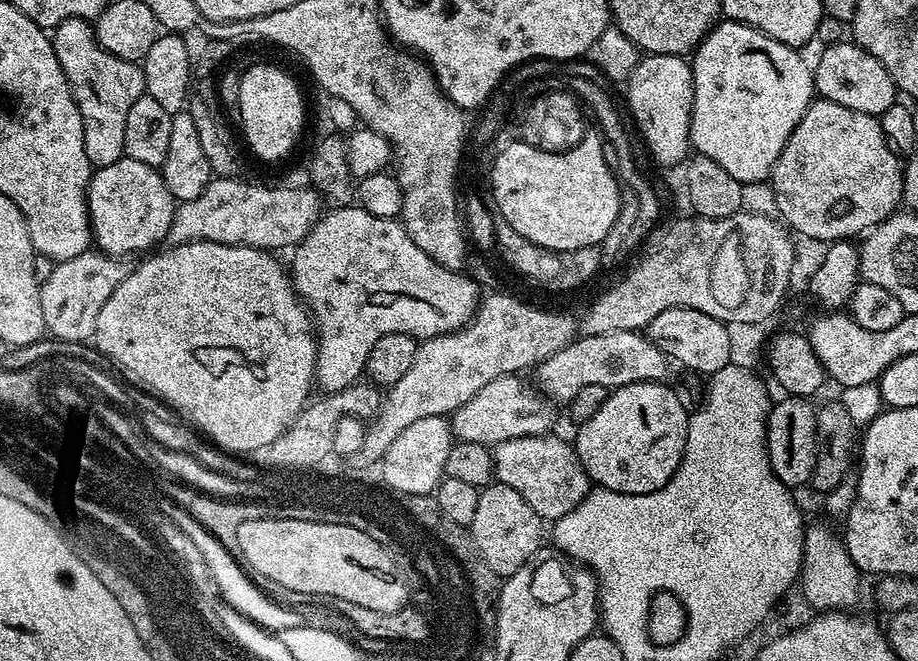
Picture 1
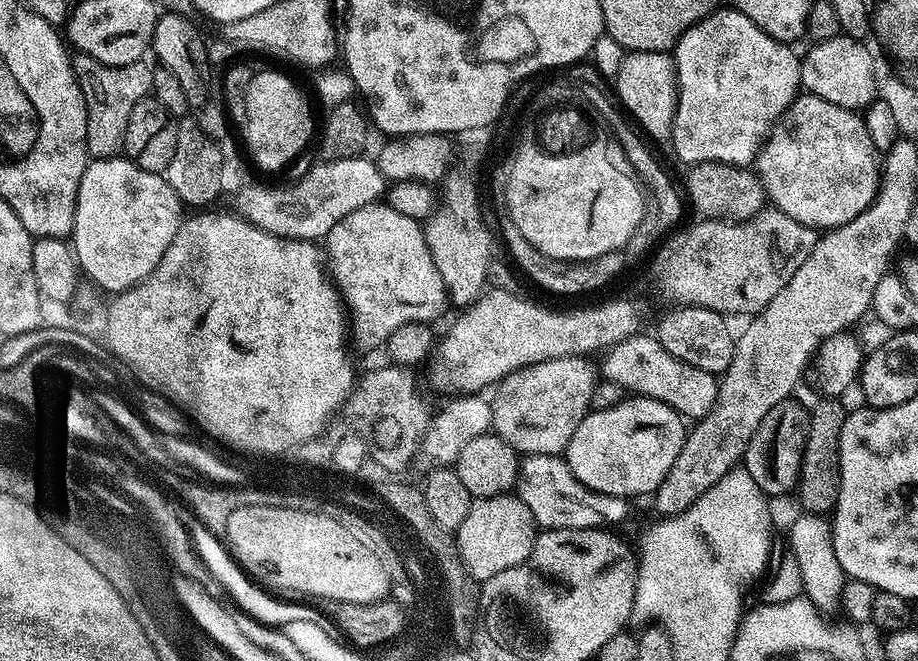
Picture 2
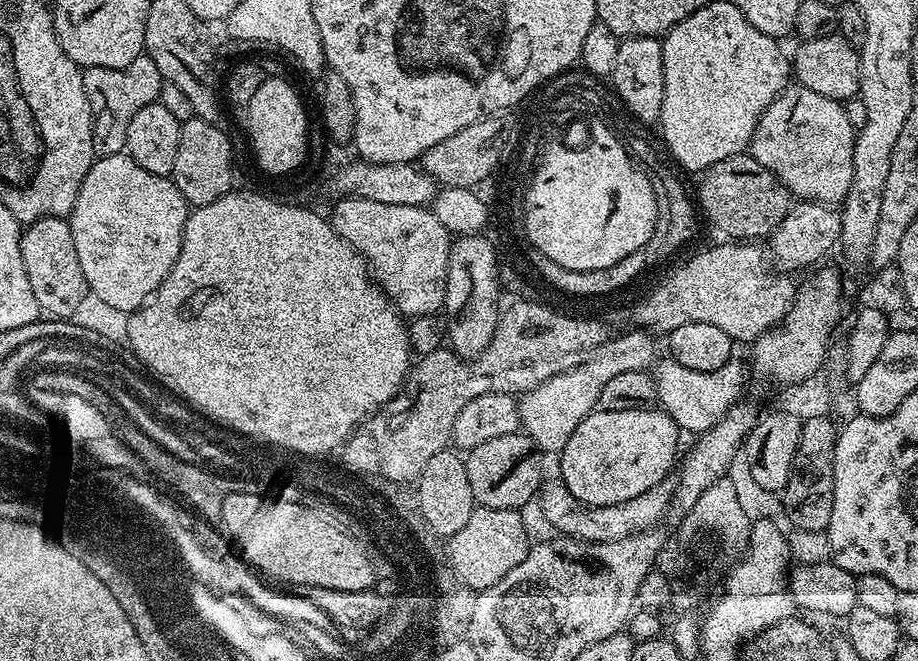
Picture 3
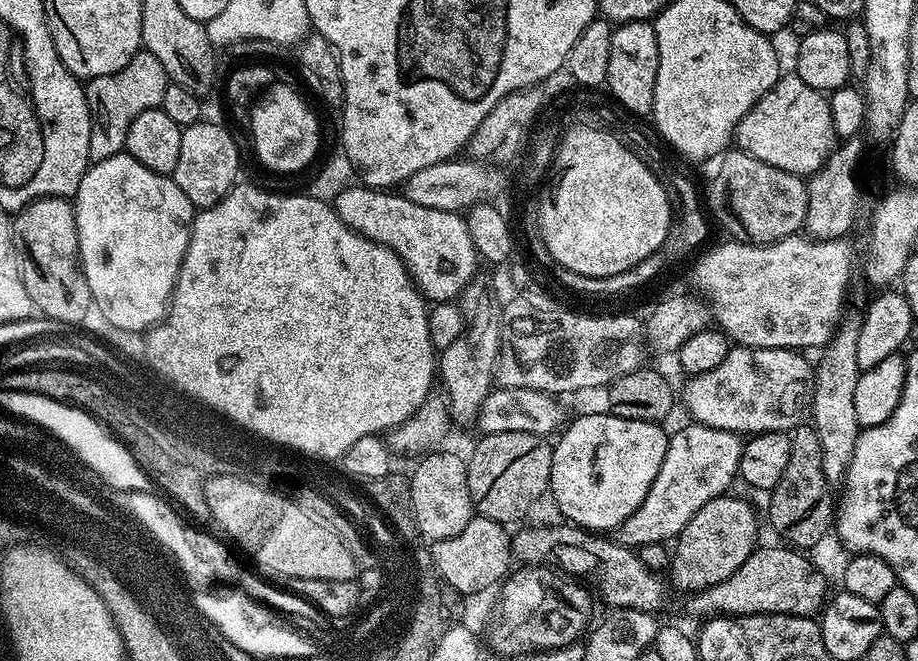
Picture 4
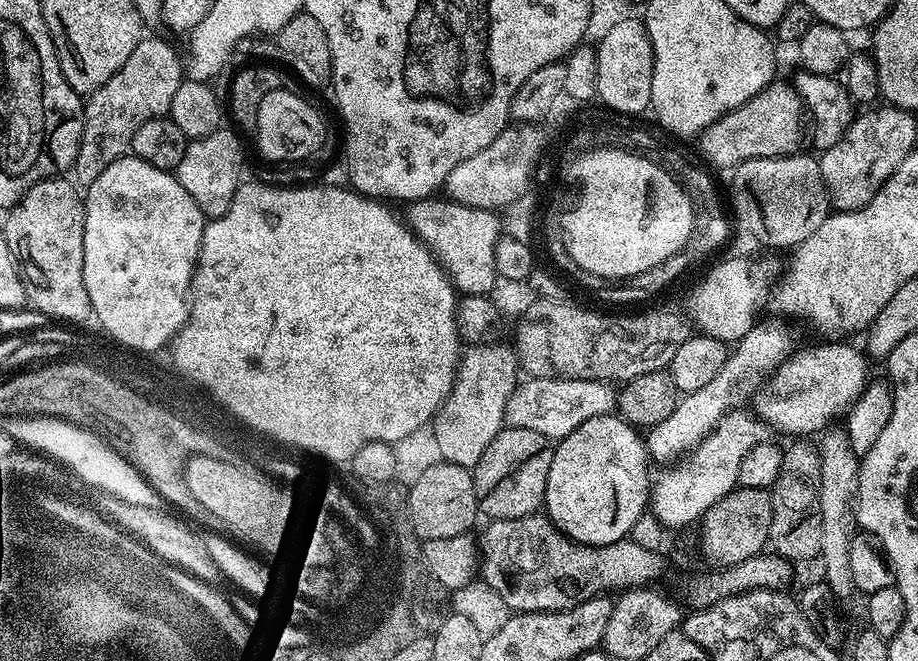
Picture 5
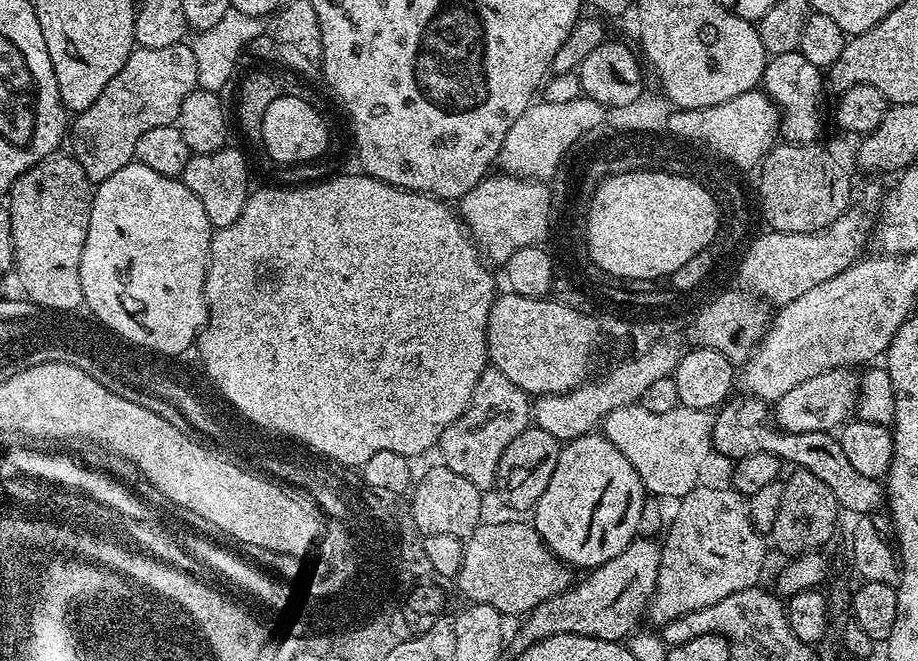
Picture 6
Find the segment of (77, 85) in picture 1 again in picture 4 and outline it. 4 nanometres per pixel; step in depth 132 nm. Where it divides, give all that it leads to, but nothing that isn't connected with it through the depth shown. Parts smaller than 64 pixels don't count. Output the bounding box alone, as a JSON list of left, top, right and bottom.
[84,50,169,162]

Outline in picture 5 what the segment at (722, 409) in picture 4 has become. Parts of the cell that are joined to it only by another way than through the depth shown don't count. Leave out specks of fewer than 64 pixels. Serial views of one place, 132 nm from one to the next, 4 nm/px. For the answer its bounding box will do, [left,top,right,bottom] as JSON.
[754,344,869,438]

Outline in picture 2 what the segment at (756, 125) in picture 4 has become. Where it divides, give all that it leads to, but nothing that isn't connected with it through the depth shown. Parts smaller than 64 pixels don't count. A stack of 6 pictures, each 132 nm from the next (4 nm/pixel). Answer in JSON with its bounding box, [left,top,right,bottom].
[754,94,881,230]

